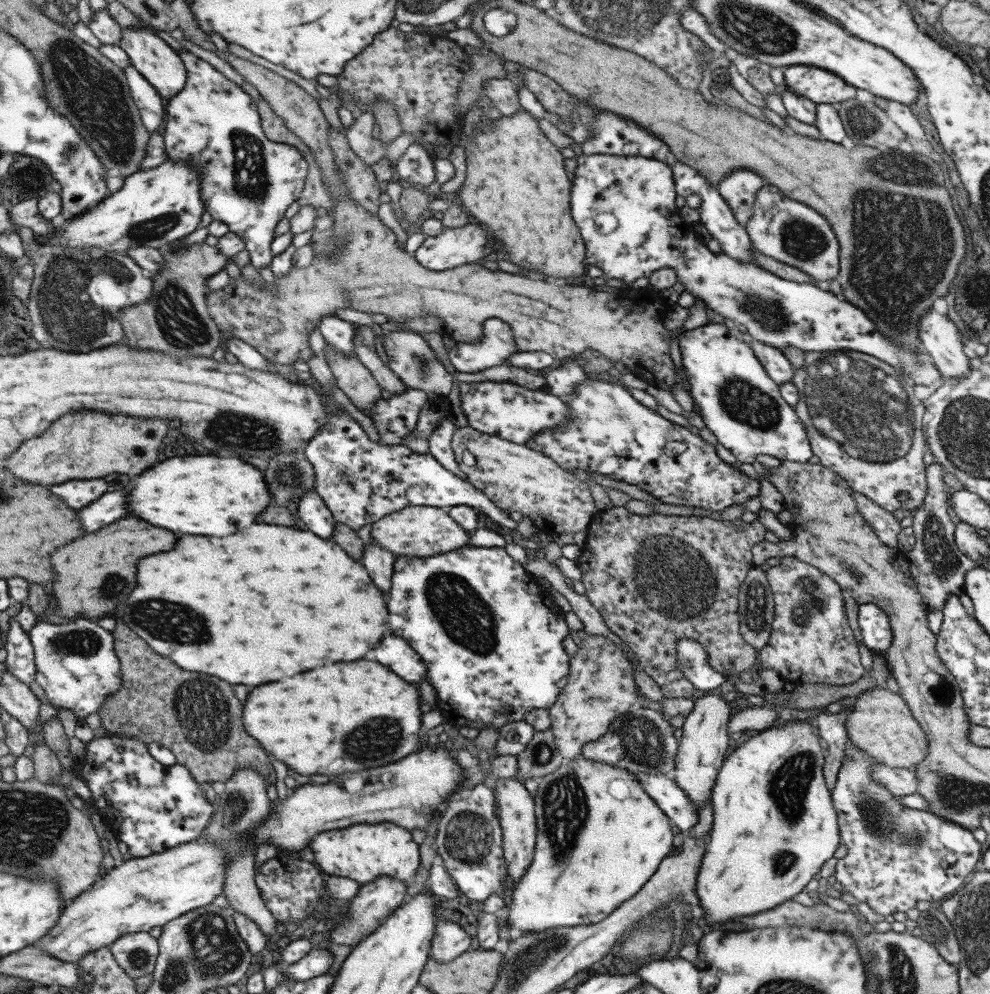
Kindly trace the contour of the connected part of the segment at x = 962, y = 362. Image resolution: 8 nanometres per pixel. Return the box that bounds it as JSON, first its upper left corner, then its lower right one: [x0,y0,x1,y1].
[918,308,971,380]

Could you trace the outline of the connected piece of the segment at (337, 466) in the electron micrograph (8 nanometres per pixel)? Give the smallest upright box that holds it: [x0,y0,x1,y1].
[304,403,516,532]

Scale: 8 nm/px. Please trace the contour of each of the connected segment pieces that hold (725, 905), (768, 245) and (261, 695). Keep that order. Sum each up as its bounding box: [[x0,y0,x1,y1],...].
[[696,720,841,926],[745,186,840,282],[244,660,422,774]]

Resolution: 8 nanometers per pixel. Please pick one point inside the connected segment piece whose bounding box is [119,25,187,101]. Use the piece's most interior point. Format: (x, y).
(159, 64)

